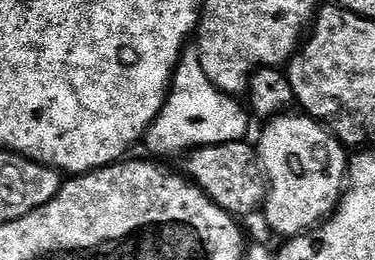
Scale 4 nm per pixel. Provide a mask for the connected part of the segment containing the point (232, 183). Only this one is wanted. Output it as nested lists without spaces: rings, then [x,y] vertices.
[[[247,141],[225,144],[211,144],[198,147],[186,156],[186,178],[196,183],[213,202],[221,205],[230,215],[244,217],[262,208],[265,203],[265,179],[261,174],[261,164],[257,151]]]

